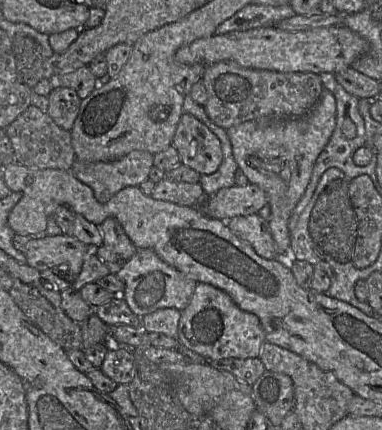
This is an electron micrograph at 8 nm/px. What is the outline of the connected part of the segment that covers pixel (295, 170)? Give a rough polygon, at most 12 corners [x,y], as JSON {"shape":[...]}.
{"shape":[[324,89],[303,117],[227,129],[238,168],[266,193],[280,258],[288,221],[335,129]]}

